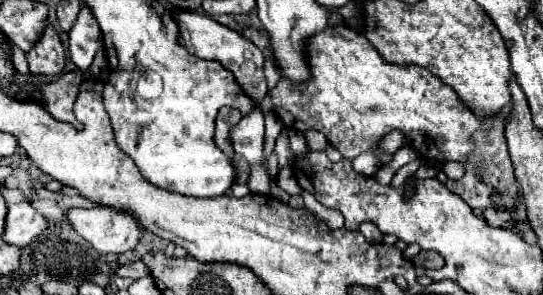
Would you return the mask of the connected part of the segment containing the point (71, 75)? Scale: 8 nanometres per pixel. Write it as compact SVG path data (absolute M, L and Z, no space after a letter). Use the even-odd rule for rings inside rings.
M68 72L68 74L64 74L62 80L42 84L42 88L40 88L42 100L46 102L44 106L48 108L48 112L56 120L70 123L77 130L82 130L83 126L75 118L72 108L76 102L76 90L84 78L86 78L86 74L82 74L82 72Z

